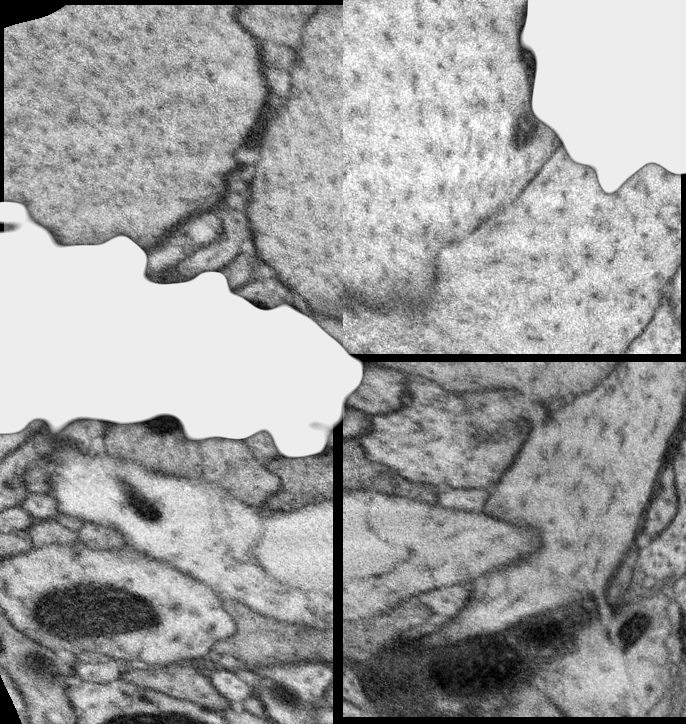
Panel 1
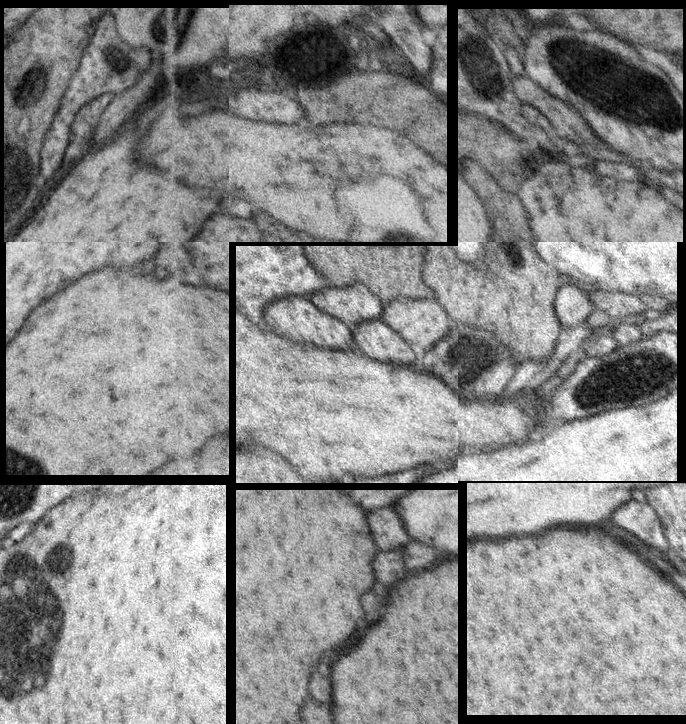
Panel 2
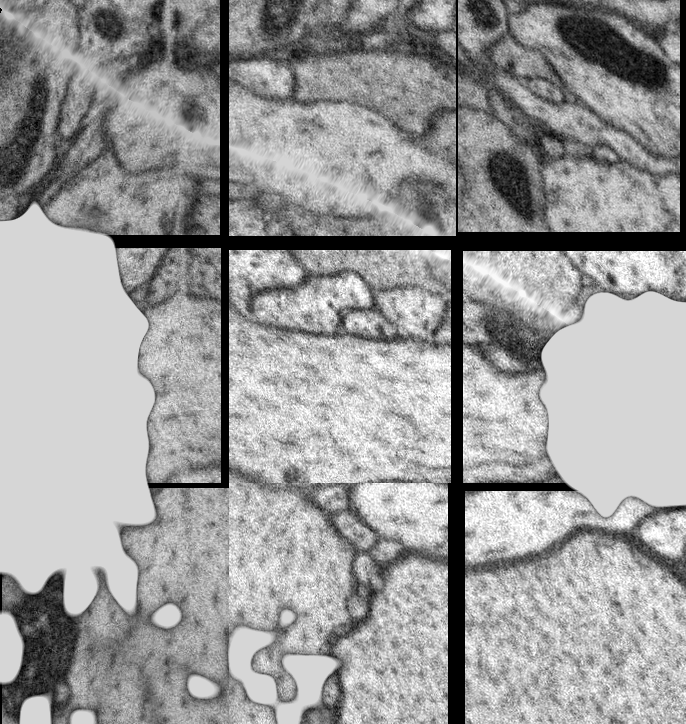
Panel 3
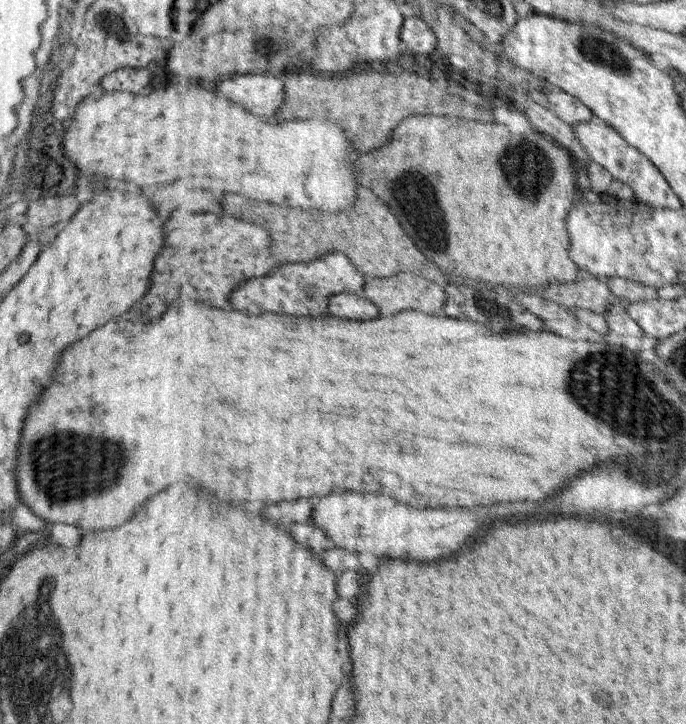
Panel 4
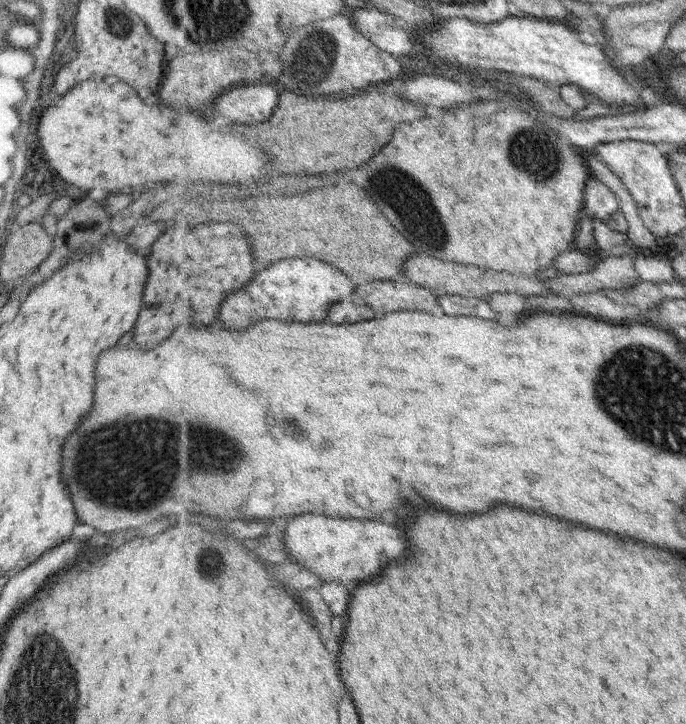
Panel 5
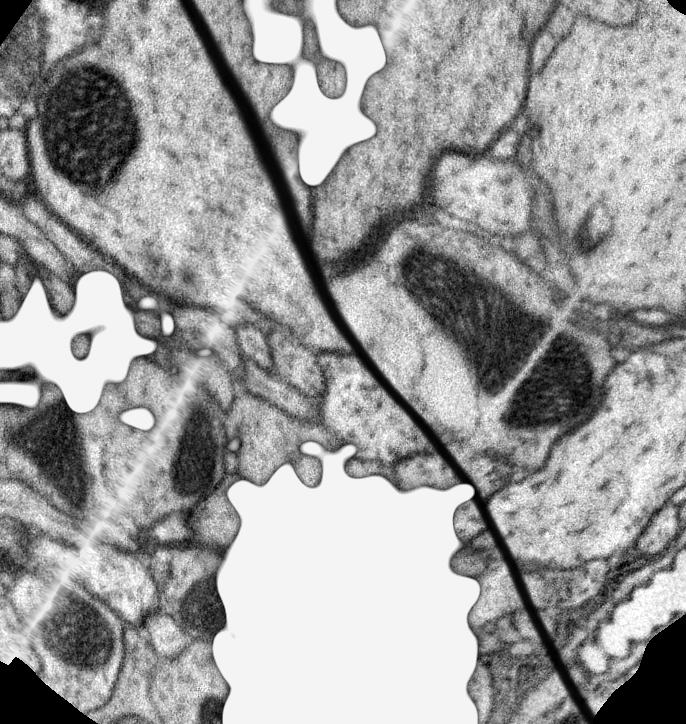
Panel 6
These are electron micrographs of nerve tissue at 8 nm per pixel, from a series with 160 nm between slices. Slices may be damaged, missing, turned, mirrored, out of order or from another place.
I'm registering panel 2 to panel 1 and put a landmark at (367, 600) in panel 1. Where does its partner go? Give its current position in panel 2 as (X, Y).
(377, 138)

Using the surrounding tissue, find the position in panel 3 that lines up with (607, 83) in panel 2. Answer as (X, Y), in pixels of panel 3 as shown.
(615, 54)

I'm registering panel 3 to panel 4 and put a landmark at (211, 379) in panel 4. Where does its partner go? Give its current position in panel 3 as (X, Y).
(208, 388)

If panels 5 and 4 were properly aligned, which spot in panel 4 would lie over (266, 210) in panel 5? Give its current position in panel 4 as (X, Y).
(266, 210)

